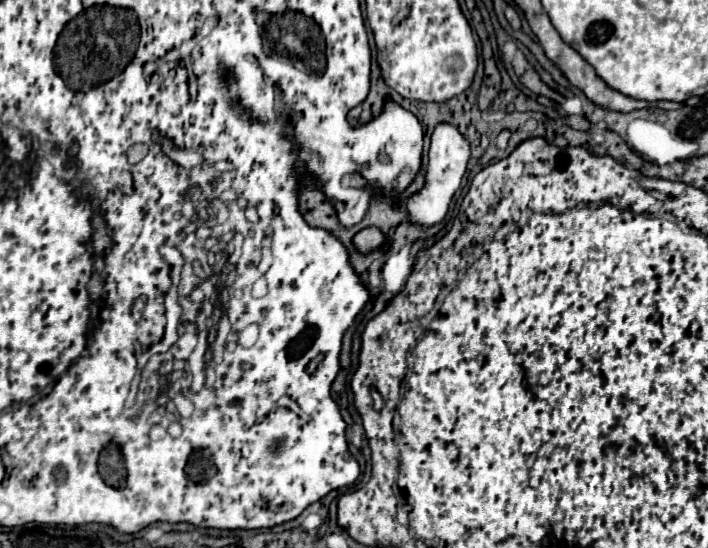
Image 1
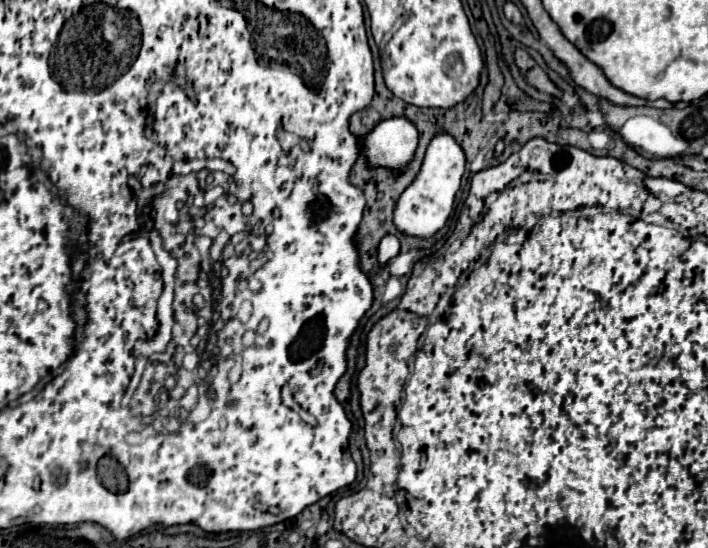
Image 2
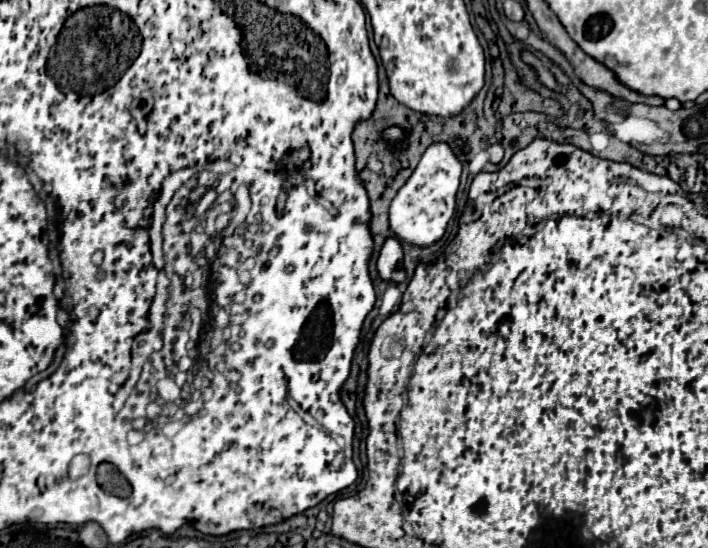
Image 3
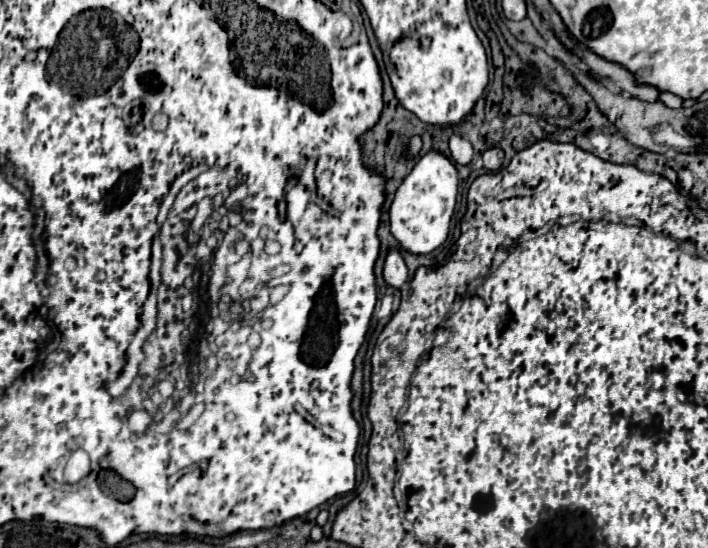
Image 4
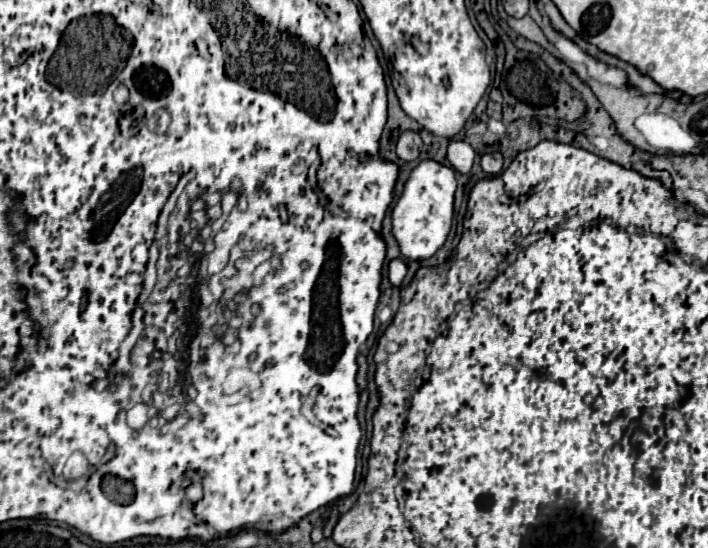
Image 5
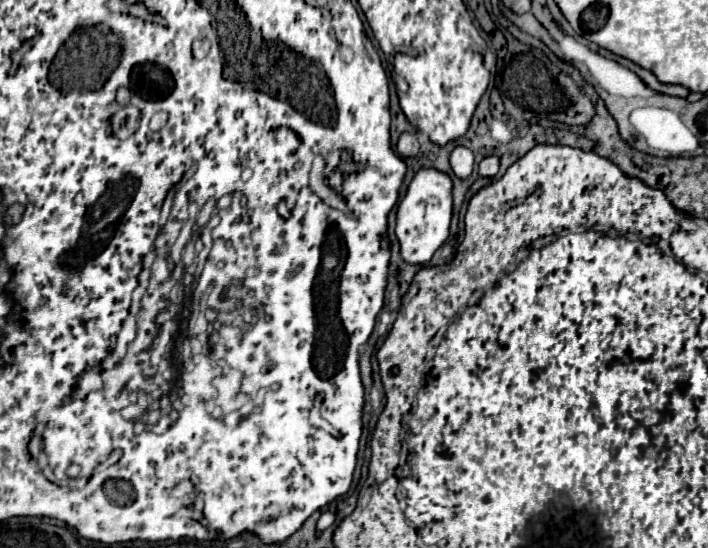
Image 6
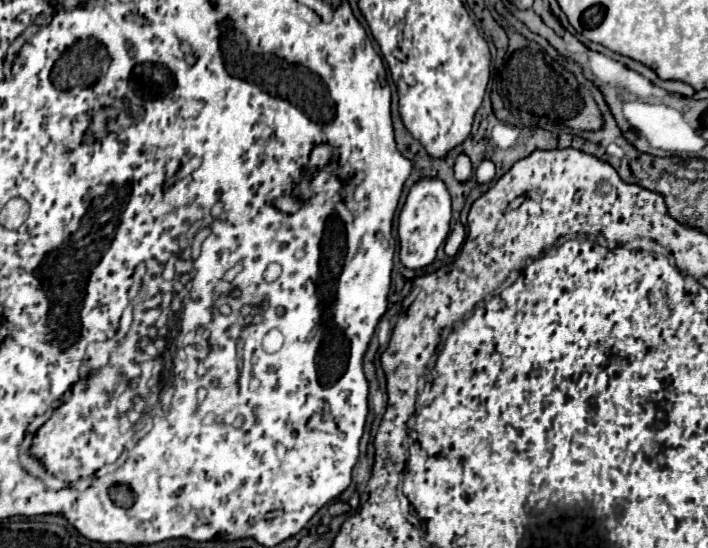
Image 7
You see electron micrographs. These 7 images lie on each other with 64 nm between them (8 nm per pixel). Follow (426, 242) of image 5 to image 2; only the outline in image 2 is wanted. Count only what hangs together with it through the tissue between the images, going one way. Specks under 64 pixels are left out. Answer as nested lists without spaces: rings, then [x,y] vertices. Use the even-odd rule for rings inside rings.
[[[448,134],[434,136],[434,140],[430,142],[430,146],[426,150],[420,172],[418,172],[418,176],[422,176],[422,180],[416,176],[414,182],[406,188],[406,190],[410,190],[410,194],[406,194],[406,196],[410,196],[410,198],[412,196],[422,196],[422,198],[428,196],[428,212],[394,212],[394,226],[398,228],[398,232],[406,234],[406,236],[416,236],[416,238],[432,238],[446,224],[446,220],[452,214],[454,196],[460,188],[460,178],[464,174],[464,168],[466,168],[464,150],[456,144],[456,140]],[[418,182],[428,182],[428,190],[424,190],[424,184],[420,188]]]

